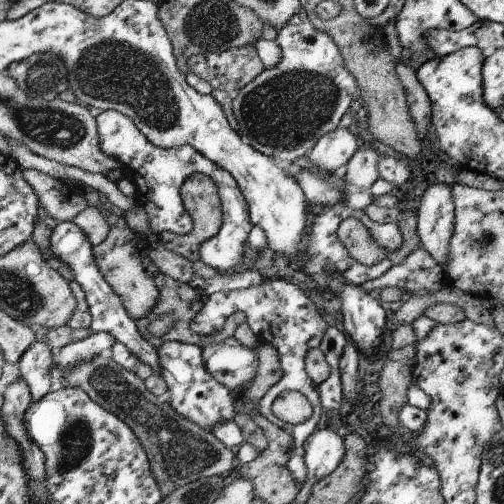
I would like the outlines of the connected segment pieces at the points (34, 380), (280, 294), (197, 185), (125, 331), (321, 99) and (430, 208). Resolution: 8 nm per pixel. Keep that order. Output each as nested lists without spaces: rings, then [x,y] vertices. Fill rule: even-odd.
[[[35,340],[20,356],[18,364],[20,374],[29,386],[32,402],[38,402],[50,391],[51,348],[45,342]]]
[[[267,278],[261,285],[254,284],[254,288],[221,290],[212,293],[208,301],[203,304],[200,312],[192,319],[192,332],[196,332],[200,336],[216,336],[224,328],[228,317],[236,312],[246,314],[248,326],[250,326],[254,336],[257,336],[260,343],[270,344],[278,352],[282,367],[282,378],[278,380],[278,384],[274,384],[262,396],[262,400],[259,402],[259,410],[268,422],[273,422],[276,426],[282,428],[282,431],[288,432],[294,438],[294,448],[290,452],[291,456],[287,467],[290,474],[292,474],[292,478],[302,487],[306,482],[304,442],[308,440],[308,436],[314,430],[322,425],[325,419],[323,406],[319,398],[319,390],[317,389],[318,385],[312,382],[310,374],[306,370],[306,354],[313,348],[319,348],[322,338],[324,338],[324,332],[328,330],[329,326],[326,324],[324,316],[319,314],[315,304],[306,296],[304,288],[301,289],[296,283],[288,283],[284,278]],[[284,391],[300,392],[300,394],[304,394],[308,398],[313,412],[306,422],[298,424],[281,423],[279,418],[274,416],[272,412],[274,399],[278,398],[278,394],[282,394]]]
[[[198,173],[191,174],[181,185],[181,200],[182,205],[187,210],[187,214],[192,219],[192,230],[188,234],[184,234],[184,236],[175,234],[175,236],[168,238],[168,240],[160,241],[167,249],[174,252],[174,254],[183,256],[191,261],[199,260],[200,255],[198,250],[200,250],[200,244],[216,235],[222,226],[223,214],[220,195],[216,184],[205,174]]]
[[[73,220],[61,222],[53,229],[50,244],[52,252],[62,260],[62,262],[70,266],[74,279],[80,284],[82,290],[84,290],[84,294],[86,294],[86,300],[90,308],[90,314],[92,315],[91,332],[107,332],[111,334],[116,341],[124,344],[130,352],[136,354],[144,364],[148,364],[148,366],[160,376],[158,350],[152,346],[150,342],[146,342],[146,340],[142,338],[142,334],[138,332],[138,326],[136,326],[135,320],[132,320],[132,318],[128,316],[122,301],[112,288],[110,288],[110,285],[106,282],[100,270],[98,270],[98,266],[94,260],[92,246],[88,238],[86,238],[84,230]]]
[[[303,15],[281,28],[274,41],[282,50],[279,63],[239,90],[233,111],[244,144],[292,163],[308,155],[322,136],[338,128],[358,90],[332,36],[315,28]]]
[[[437,181],[430,184],[417,210],[417,233],[421,246],[441,267],[448,260],[455,216],[451,185]]]

